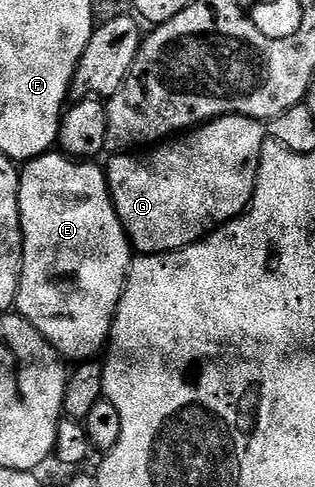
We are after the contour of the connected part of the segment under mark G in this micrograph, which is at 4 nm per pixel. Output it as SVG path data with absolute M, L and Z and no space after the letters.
M220 116L177 138L155 143L149 150L126 150L111 155L114 157L104 164L106 181L114 209L131 245L142 254L177 252L196 243L227 220L242 215L254 196L262 148L268 139L266 128L263 121L254 120L251 116Z

